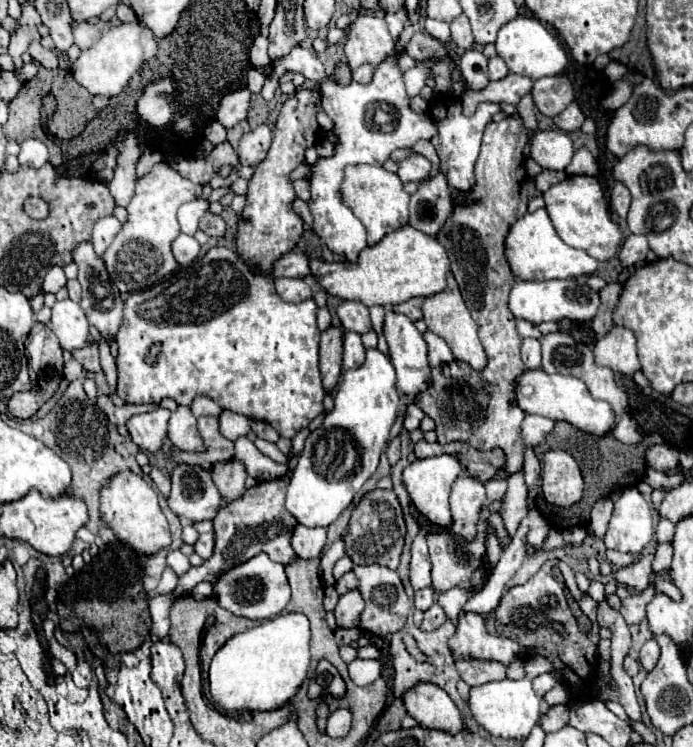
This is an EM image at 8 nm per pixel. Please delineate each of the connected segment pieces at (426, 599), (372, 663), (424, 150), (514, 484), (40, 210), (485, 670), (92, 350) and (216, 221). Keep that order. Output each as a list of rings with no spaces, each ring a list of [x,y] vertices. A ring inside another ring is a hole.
[[[424,588],[424,590],[418,590],[416,594],[414,594],[414,606],[418,608],[418,610],[428,610],[430,606],[432,606],[432,602],[434,602],[434,592],[430,590],[430,588]]]
[[[356,658],[348,664],[348,672],[350,672],[350,678],[354,680],[354,684],[358,686],[368,686],[372,684],[376,678],[380,678],[382,674],[382,666],[384,662],[380,658],[376,660],[362,660],[362,658]]]
[[[418,141],[414,146],[411,147],[413,152],[422,154],[432,164],[429,178],[434,177],[439,170],[440,159],[438,158],[437,152],[430,141]]]
[[[518,472],[508,478],[508,492],[502,500],[502,508],[498,514],[504,520],[506,532],[512,536],[522,520],[526,516],[526,486],[524,486],[524,474]]]
[[[26,200],[26,212],[40,220],[42,216],[46,216],[46,204],[42,204],[42,200]]]
[[[468,658],[468,660],[456,660],[456,668],[462,680],[470,686],[482,686],[486,682],[506,678],[506,666],[500,662],[482,662]]]
[[[91,326],[90,334],[92,342],[88,344],[86,348],[76,350],[76,352],[72,352],[72,354],[74,354],[74,358],[76,358],[88,372],[100,372],[100,370],[102,370],[102,368],[100,368],[99,358],[100,333],[95,327]]]
[[[206,212],[206,214],[200,218],[200,230],[204,230],[208,236],[222,238],[224,232],[226,232],[226,224],[224,224],[224,220],[222,220],[220,216]]]

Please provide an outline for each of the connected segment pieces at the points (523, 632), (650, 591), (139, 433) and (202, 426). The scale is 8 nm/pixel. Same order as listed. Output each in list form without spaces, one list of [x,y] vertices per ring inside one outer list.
[[[546,562],[526,584],[522,586],[512,586],[500,600],[494,618],[496,618],[496,630],[500,636],[518,640],[528,654],[542,654],[546,656],[552,664],[554,664],[554,674],[558,678],[562,678],[562,682],[574,690],[576,696],[582,694],[590,694],[588,690],[584,690],[584,680],[590,680],[590,690],[594,688],[592,682],[596,682],[596,674],[598,674],[598,664],[596,664],[596,644],[600,640],[598,630],[600,626],[596,624],[596,602],[592,596],[580,592],[580,588],[576,586],[576,578],[574,572],[570,570],[568,564],[564,562],[556,562],[556,566],[562,570],[564,576],[564,584],[568,586],[570,594],[574,596],[574,600],[578,602],[580,610],[592,620],[592,630],[590,634],[582,634],[576,626],[576,618],[566,602],[566,596],[562,592],[562,586],[554,580],[552,576],[552,564],[554,562]]]
[[[650,584],[642,594],[632,594],[626,600],[622,600],[622,608],[620,614],[624,616],[624,620],[628,624],[638,624],[646,618],[646,604],[652,600],[654,596],[654,584]]]
[[[156,408],[154,412],[132,416],[126,422],[126,426],[132,440],[138,444],[140,450],[158,452],[168,432],[168,418],[170,418],[170,410]]]
[[[200,416],[198,418],[198,430],[200,430],[200,436],[202,436],[202,440],[206,444],[206,452],[190,453],[174,447],[169,455],[175,465],[186,462],[186,464],[194,464],[194,466],[202,466],[202,468],[210,470],[214,466],[214,462],[234,458],[234,442],[226,440],[220,434],[218,418]]]

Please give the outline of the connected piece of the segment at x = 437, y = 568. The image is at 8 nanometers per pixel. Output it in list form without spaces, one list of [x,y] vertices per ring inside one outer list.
[[[484,520],[478,522],[478,540],[472,540],[470,544],[466,544],[466,540],[458,540],[458,536],[454,536],[448,530],[446,532],[440,532],[440,534],[430,534],[428,536],[434,590],[444,592],[444,590],[450,590],[454,586],[470,588],[470,576],[484,562],[484,552],[486,552],[484,538],[486,538],[486,524],[484,524]]]

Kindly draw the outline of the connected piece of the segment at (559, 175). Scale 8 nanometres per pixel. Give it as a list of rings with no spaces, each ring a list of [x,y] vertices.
[[[542,170],[536,178],[534,178],[534,184],[540,192],[546,192],[550,186],[562,182],[566,178],[566,172],[554,172],[554,170]]]

